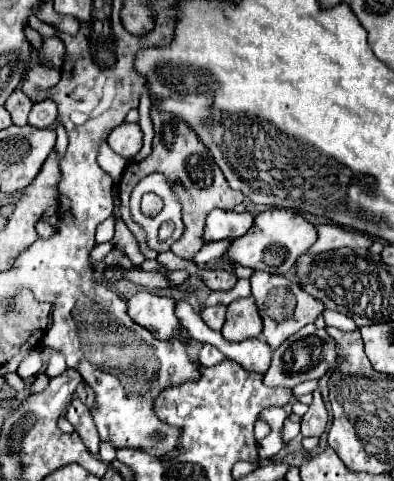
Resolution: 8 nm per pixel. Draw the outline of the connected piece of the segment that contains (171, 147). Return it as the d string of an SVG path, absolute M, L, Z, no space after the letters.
M158 103L152 105L152 123L154 123L154 143L152 143L152 153L140 161L136 165L136 161L128 163L128 167L122 173L122 179L118 183L118 193L120 193L120 213L124 223L128 225L128 229L136 235L136 239L140 241L142 253L150 260L157 258L157 253L147 247L146 233L138 225L132 221L130 217L130 209L128 209L128 199L130 199L130 191L136 187L136 183L150 175L150 173L164 173L172 185L172 189L176 191L176 195L180 197L182 203L182 221L186 225L184 235L180 237L180 241L172 245L172 252L182 259L190 259L196 251L200 251L206 241L202 239L204 235L204 225L206 225L206 215L212 209L224 209L224 211L232 211L238 203L244 201L242 191L234 191L228 187L224 173L220 171L220 167L214 163L210 151L204 147L204 143L198 139L198 135L194 135L194 131L190 131L190 127L186 127L186 123L182 123L182 119L178 119L178 115L170 115L164 111L158 111Z

